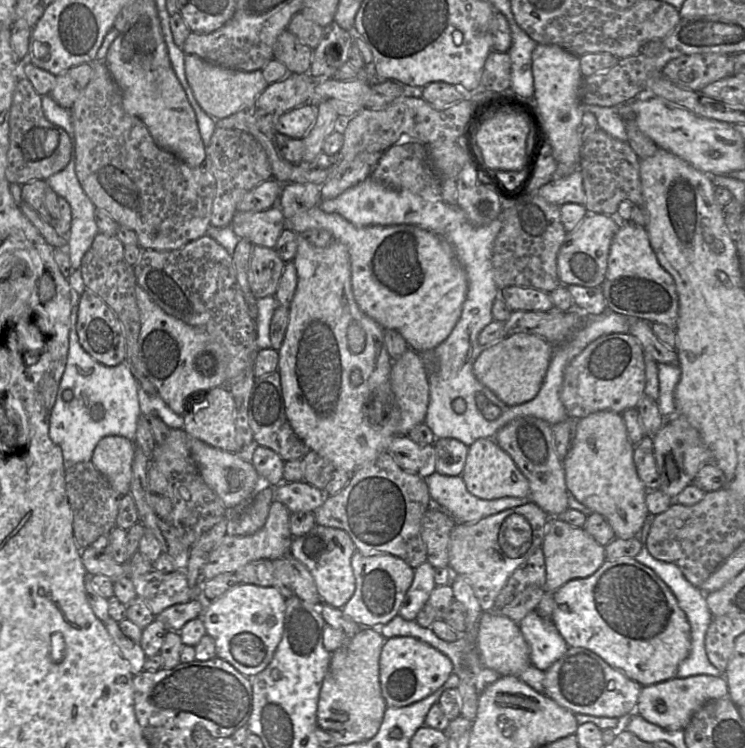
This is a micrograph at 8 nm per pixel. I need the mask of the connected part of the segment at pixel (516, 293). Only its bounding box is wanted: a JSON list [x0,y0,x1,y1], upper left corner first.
[499,286,555,312]

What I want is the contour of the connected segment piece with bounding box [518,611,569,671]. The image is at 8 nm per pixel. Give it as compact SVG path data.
M536 611L527 614L518 624L529 646L531 664L548 670L568 650L565 639L551 619L543 619Z

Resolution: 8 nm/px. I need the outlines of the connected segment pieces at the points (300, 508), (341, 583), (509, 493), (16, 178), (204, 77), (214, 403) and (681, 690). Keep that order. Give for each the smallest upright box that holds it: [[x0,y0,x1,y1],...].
[[275,481,326,513],[289,524,355,609],[461,438,530,500],[6,72,71,185],[185,54,268,120],[183,387,241,452],[634,675,728,731]]

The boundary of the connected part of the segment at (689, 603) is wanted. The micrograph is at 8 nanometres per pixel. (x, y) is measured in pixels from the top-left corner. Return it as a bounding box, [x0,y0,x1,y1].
[634,536,712,648]

